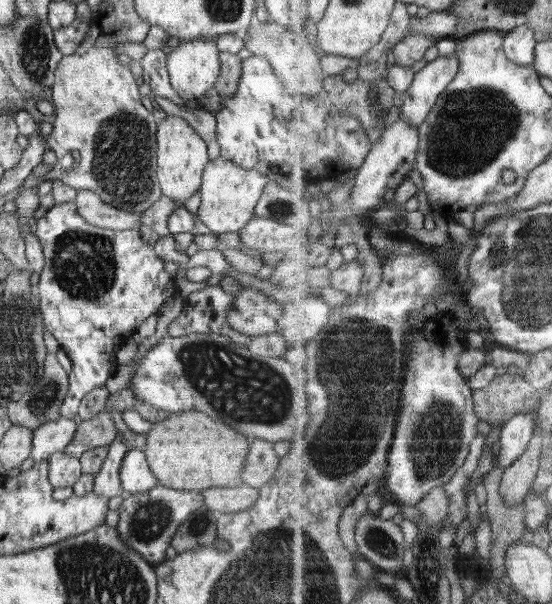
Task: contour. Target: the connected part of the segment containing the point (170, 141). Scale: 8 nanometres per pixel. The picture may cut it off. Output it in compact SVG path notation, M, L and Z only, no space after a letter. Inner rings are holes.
M167 115L156 126L157 178L161 185L161 194L179 201L184 206L192 194L199 191L202 174L206 164L210 161L207 156L207 144L197 132L191 128L189 122L177 115Z

